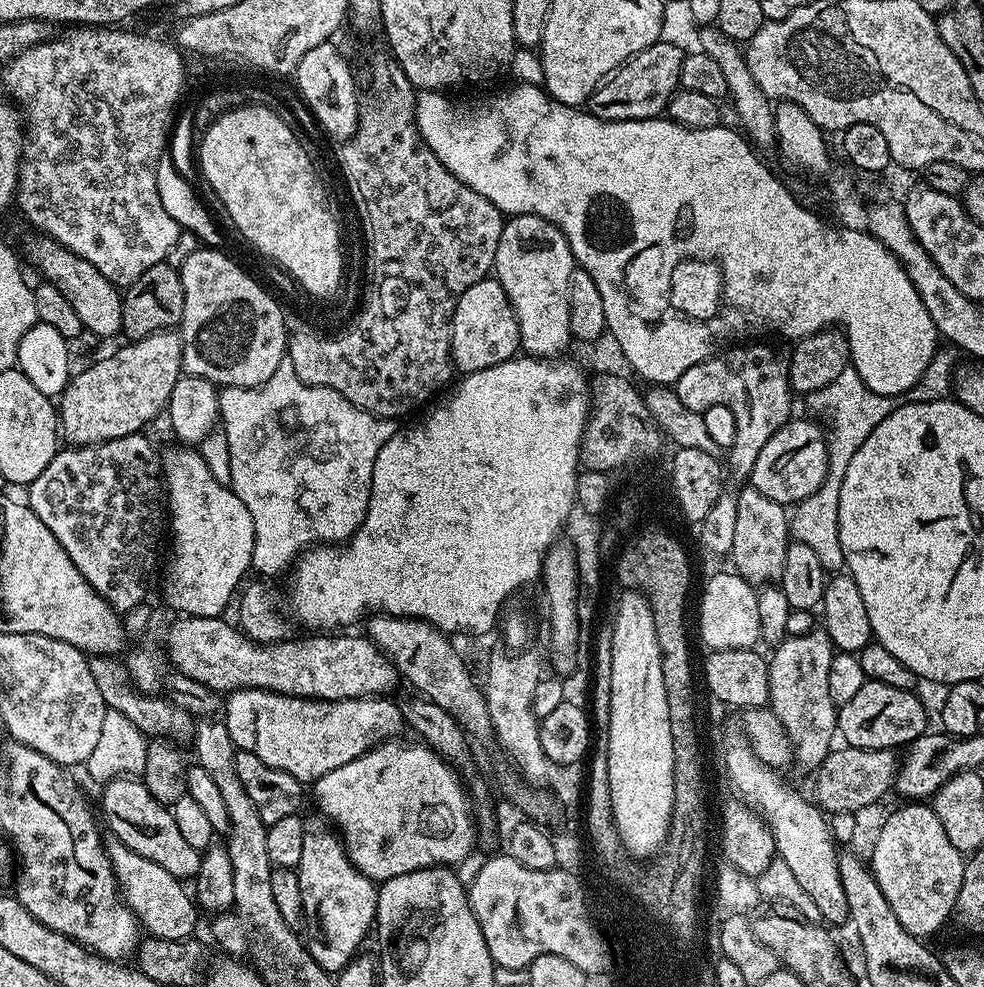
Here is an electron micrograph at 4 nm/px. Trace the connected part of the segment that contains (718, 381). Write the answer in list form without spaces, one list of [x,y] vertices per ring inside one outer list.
[[[752,342],[747,346],[732,346],[719,354],[713,354],[710,359],[704,360],[698,366],[690,366],[690,370],[686,370],[686,374],[682,374],[682,378],[678,378],[678,382],[674,386],[674,391],[677,398],[682,402],[682,406],[690,406],[697,410],[703,410],[710,406],[730,406],[730,410],[734,410],[734,418],[738,418],[738,438],[734,438],[734,446],[730,450],[730,456],[732,456],[732,472],[734,475],[744,476],[744,478],[751,477],[752,471],[754,470],[754,462],[758,462],[758,454],[762,454],[762,446],[766,446],[766,442],[770,442],[770,438],[774,438],[776,431],[778,431],[783,424],[787,424],[793,415],[792,399],[794,399],[794,393],[788,381],[788,366],[785,357],[780,357],[774,349],[767,348],[764,344],[767,343]]]

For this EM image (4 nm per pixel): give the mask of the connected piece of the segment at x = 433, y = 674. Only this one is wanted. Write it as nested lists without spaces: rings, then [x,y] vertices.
[[[372,614],[367,617],[366,635],[384,651],[396,666],[396,671],[413,684],[424,699],[442,706],[446,714],[460,721],[464,731],[473,741],[492,740],[494,733],[490,722],[490,710],[486,706],[481,685],[472,677],[462,657],[456,653],[449,637],[433,626],[429,620],[415,620],[409,616],[385,616]]]

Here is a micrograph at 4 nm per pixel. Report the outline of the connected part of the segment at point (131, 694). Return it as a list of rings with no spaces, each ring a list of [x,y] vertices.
[[[92,656],[89,659],[90,674],[94,674],[94,682],[98,682],[98,691],[102,693],[105,709],[113,708],[118,714],[126,714],[138,730],[149,738],[170,740],[173,744],[188,746],[196,739],[197,717],[191,716],[182,706],[160,694],[137,692],[136,685],[128,676],[128,665],[116,656]]]

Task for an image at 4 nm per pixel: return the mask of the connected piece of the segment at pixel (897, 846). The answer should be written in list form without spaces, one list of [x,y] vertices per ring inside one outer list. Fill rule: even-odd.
[[[908,802],[896,809],[876,836],[870,867],[879,889],[908,933],[929,938],[955,913],[965,874],[965,857],[951,845],[931,805]]]

